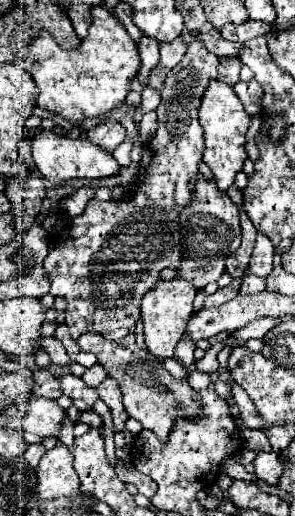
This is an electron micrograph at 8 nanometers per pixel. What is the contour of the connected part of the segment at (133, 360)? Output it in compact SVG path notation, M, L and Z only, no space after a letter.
M86 333L78 339L78 345L82 351L94 353L98 357L98 363L108 371L108 377L114 377L118 381L124 395L126 413L132 419L140 421L144 429L154 431L162 443L168 441L168 435L176 419L194 419L202 413L202 397L196 391L192 391L186 379L174 379L158 359L156 363L148 361L150 353L136 347L134 335L128 335L116 343L104 339L98 333Z

